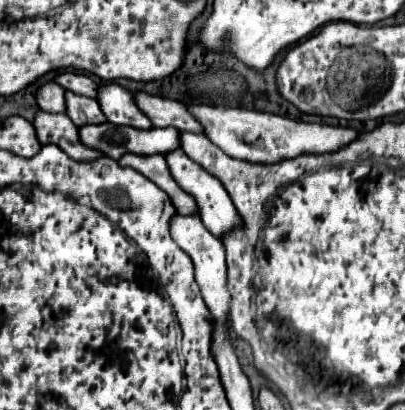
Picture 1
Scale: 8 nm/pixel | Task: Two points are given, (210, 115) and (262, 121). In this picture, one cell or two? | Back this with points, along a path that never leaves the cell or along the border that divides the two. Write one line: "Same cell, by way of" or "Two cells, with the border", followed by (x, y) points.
Same cell, by way of (236, 116)

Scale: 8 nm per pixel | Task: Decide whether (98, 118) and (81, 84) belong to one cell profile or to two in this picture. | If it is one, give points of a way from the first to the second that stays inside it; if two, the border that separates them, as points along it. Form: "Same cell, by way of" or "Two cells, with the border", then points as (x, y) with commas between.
Two cells, with the border (65, 91), (72, 91), (82, 96), (97, 99)

